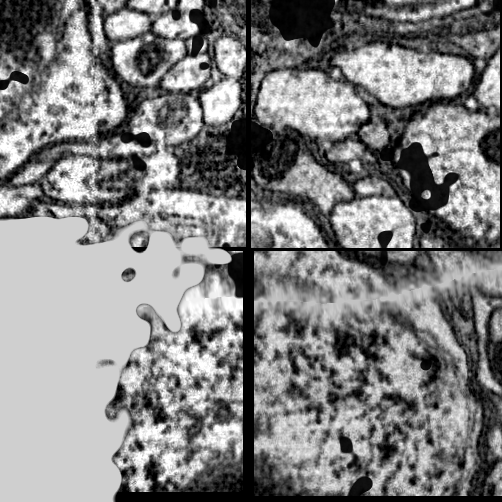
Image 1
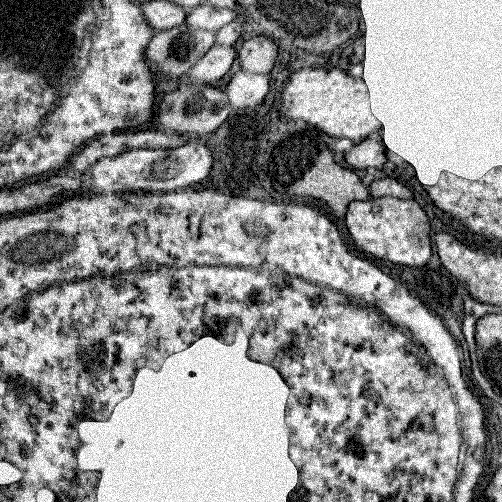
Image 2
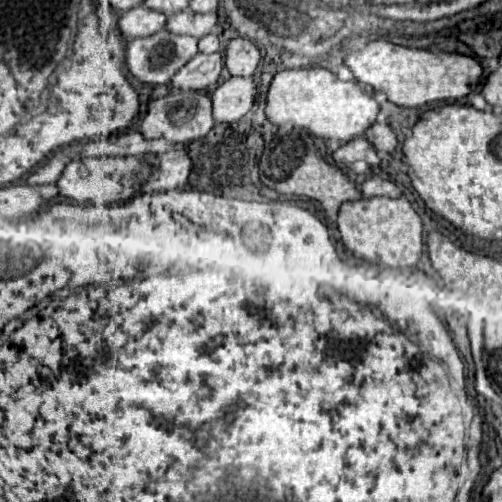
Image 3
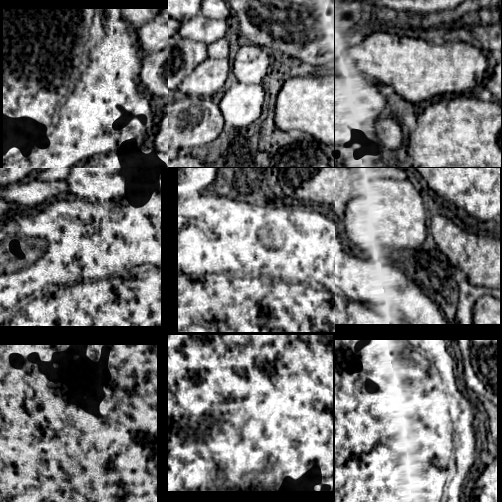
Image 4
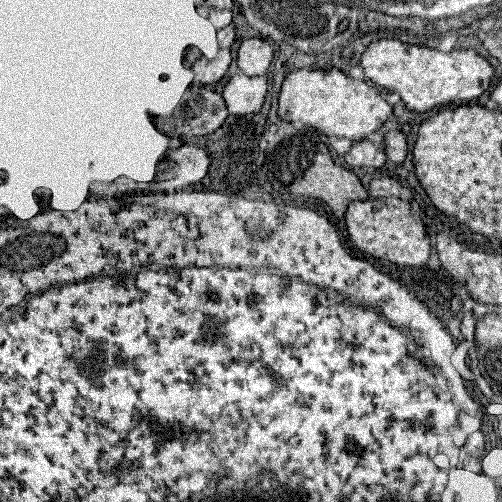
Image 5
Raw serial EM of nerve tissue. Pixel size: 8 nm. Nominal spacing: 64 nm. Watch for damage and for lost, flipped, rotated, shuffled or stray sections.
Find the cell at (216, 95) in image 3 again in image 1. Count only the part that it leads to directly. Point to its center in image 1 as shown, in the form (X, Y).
(221, 103)

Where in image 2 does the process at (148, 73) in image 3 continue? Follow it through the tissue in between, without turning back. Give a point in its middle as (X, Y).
(177, 50)

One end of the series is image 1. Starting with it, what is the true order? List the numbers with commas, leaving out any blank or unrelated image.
1, 3, 4, 5, 2

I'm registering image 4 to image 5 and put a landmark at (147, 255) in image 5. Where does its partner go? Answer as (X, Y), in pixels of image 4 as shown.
(141, 254)

